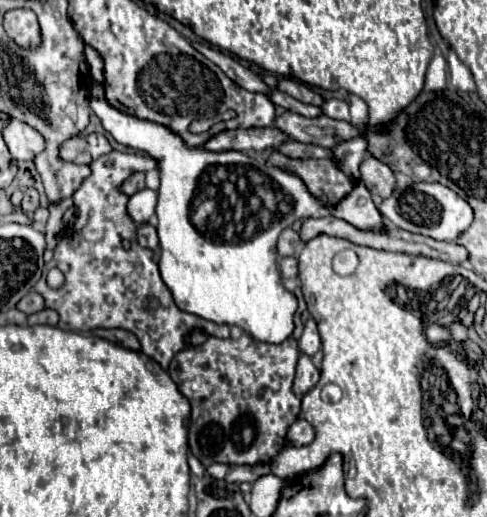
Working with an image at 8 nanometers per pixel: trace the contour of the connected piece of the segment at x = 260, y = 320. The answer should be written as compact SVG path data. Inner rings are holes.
M91 99L91 107L117 143L147 153L159 165L159 271L177 307L213 323L239 325L253 339L263 343L281 343L289 339L295 329L293 319L297 311L297 299L281 283L281 275L275 263L275 245L279 233L291 227L293 221L301 217L325 217L329 215L329 209L323 205L321 213L321 201L317 201L305 189L305 183L299 177L275 167L265 167L261 171L259 163L241 151L209 151L205 147L187 147L181 135L165 129L165 125L121 113L105 99ZM199 175L201 181L209 177L209 183L215 187L217 207L215 213L211 213L205 231L197 233L190 220L190 208L197 191ZM229 193L233 193L233 197L241 197L237 241L225 241L225 245L217 245L217 241L223 241L227 231L231 233L235 215L233 207L237 205L237 199L227 199Z

